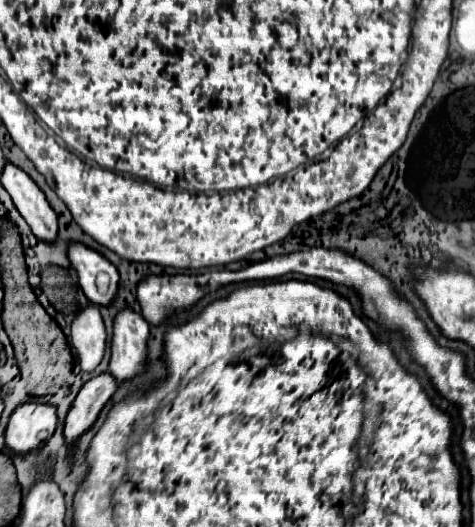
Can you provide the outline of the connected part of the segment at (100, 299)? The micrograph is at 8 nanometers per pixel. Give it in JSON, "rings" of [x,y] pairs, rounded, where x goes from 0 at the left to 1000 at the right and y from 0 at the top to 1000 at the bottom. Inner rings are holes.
{"rings":[[[158,455],[141,463],[141,490],[166,524],[166,543],[179,554],[179,562],[204,581],[225,581],[246,554],[246,535],[251,535],[246,509],[217,482]],[[208,516],[221,516],[225,524],[221,550],[204,543]]]}

